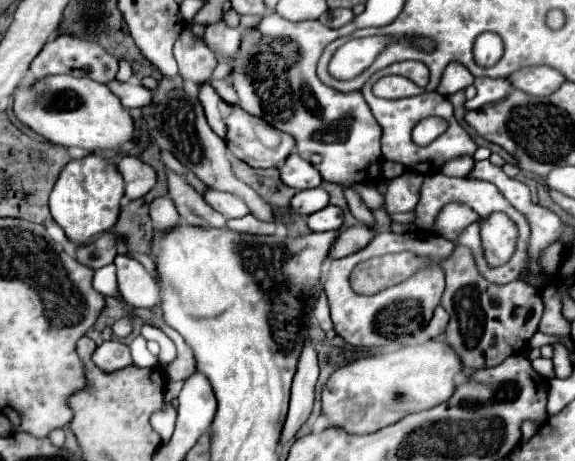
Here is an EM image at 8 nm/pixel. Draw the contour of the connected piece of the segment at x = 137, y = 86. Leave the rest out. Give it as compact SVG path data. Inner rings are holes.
M130 80L130 82L110 82L108 88L120 98L122 106L126 108L146 108L152 104L152 92L142 86L138 80Z

